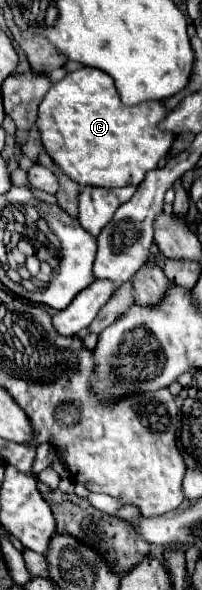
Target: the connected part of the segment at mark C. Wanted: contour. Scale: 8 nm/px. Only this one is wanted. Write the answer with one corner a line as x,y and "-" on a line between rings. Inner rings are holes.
99,68
69,72
51,86
37,110
35,126
39,140
51,160
79,186
117,188
141,184
149,170
169,152
175,136
161,132
157,124
165,118
163,102
123,106
109,74

